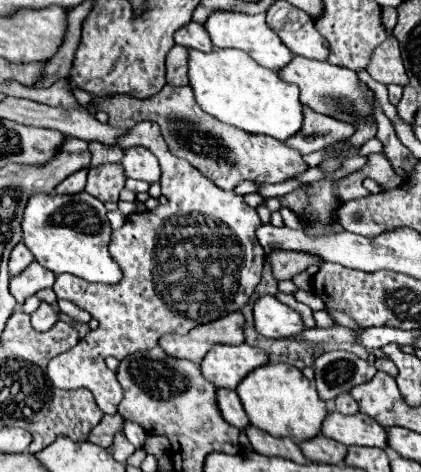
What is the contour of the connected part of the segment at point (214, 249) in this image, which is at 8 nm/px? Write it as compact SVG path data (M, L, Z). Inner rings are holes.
M152 122L136 124L136 126L132 128L132 136L128 136L128 146L144 146L144 148L148 148L148 150L160 160L162 170L160 186L162 189L170 189L170 200L168 200L164 206L158 206L158 208L154 208L154 210L144 210L144 212L130 214L130 216L126 218L124 226L112 234L110 254L112 254L112 258L120 264L120 268L122 268L122 272L124 272L124 280L120 280L120 284L112 284L112 286L102 284L102 286L100 286L100 284L88 284L88 282L84 282L84 280L76 280L76 276L58 276L56 282L54 282L54 286L52 286L58 298L64 298L64 300L76 304L78 308L86 310L92 318L96 318L96 320L100 322L100 326L98 326L98 330L92 330L90 334L86 334L86 336L80 340L80 344L76 344L76 348L72 348L70 352L66 352L64 356L56 356L56 360L50 360L50 364L48 364L48 376L50 376L50 380L52 380L52 384L54 384L56 388L64 388L64 390L86 388L86 390L90 390L90 392L94 394L94 400L96 400L96 404L100 406L100 410L102 410L104 414L110 414L110 416L118 412L118 404L120 404L124 392L122 392L122 386L118 386L115 373L106 366L106 358L108 358L108 356L114 356L114 358L122 361L128 354L154 348L154 346L158 344L158 338L164 336L164 334L168 334L168 332L172 332L172 334L188 334L192 328L196 328L196 326L200 326L200 324L218 320L218 318L222 318L222 316L226 316L226 314L230 314L230 312L240 310L240 308L250 300L254 288L256 288L258 282L260 282L262 268L264 268L264 260L262 260L264 252L262 252L260 242L258 242L258 238L256 238L256 228L258 228L262 222L260 222L260 218L258 218L258 212L256 212L254 208L250 208L250 206L244 202L242 196L238 196L236 192L226 192L226 190L216 188L206 176L202 176L202 174L200 174L196 168L192 168L186 160L174 158L174 156L168 152L168 148L166 148L166 144L164 144L164 138L160 136L158 124L152 124ZM182 268L186 268L186 280L184 280L184 282L180 280L180 270L182 270Z

